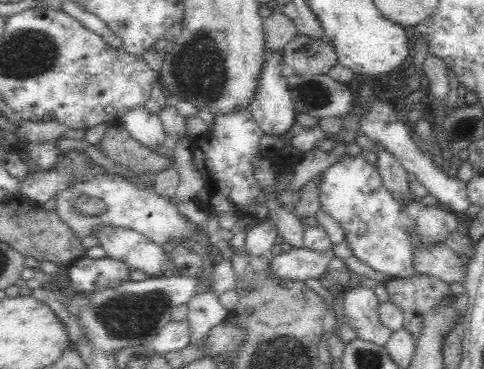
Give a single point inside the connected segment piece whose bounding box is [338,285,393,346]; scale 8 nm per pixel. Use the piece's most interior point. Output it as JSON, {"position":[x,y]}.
{"position":[360,303]}

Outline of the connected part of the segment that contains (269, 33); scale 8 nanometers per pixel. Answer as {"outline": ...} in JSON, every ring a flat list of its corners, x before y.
{"outline":[[275,10,263,18,262,23,265,45,270,50,280,52,294,35,298,34,297,26,280,10]]}

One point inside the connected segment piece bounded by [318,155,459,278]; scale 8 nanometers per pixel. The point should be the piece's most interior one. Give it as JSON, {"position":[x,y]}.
{"position":[383,232]}

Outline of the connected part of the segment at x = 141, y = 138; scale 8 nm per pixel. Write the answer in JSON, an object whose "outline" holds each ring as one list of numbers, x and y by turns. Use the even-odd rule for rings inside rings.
{"outline":[[144,106,132,108,120,121,123,128,143,146,156,151,158,146,168,144,162,121]]}

